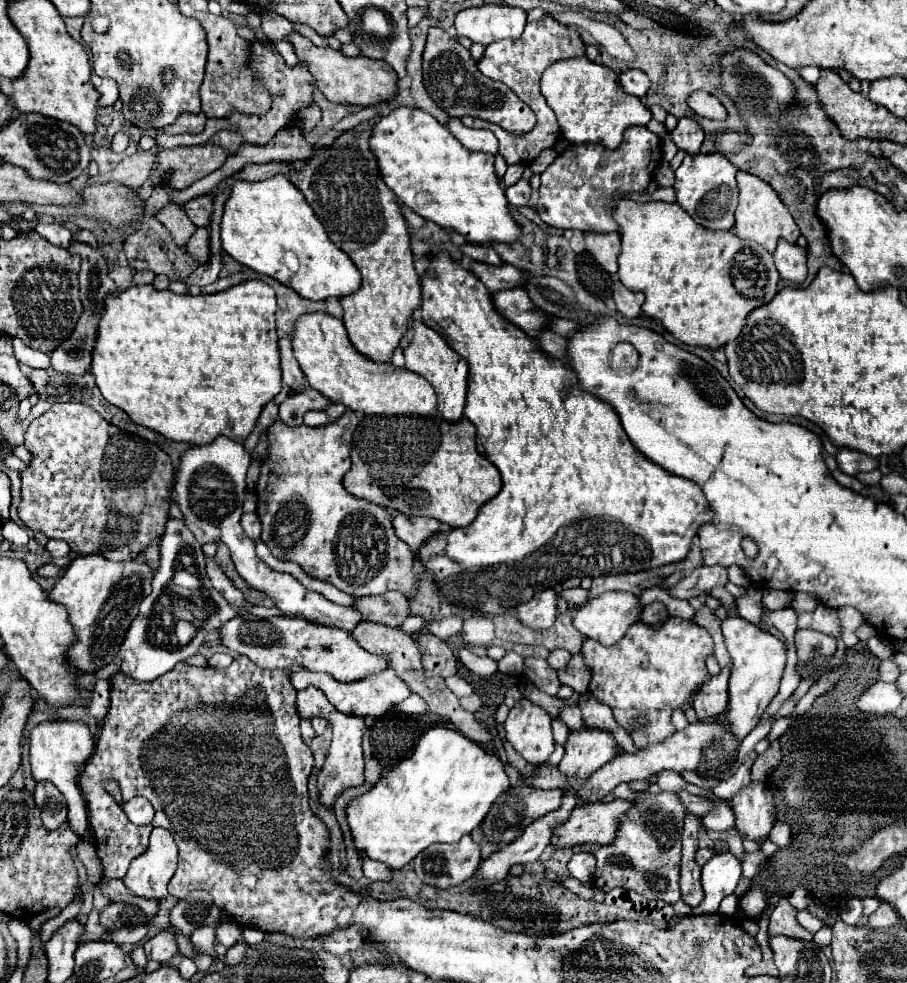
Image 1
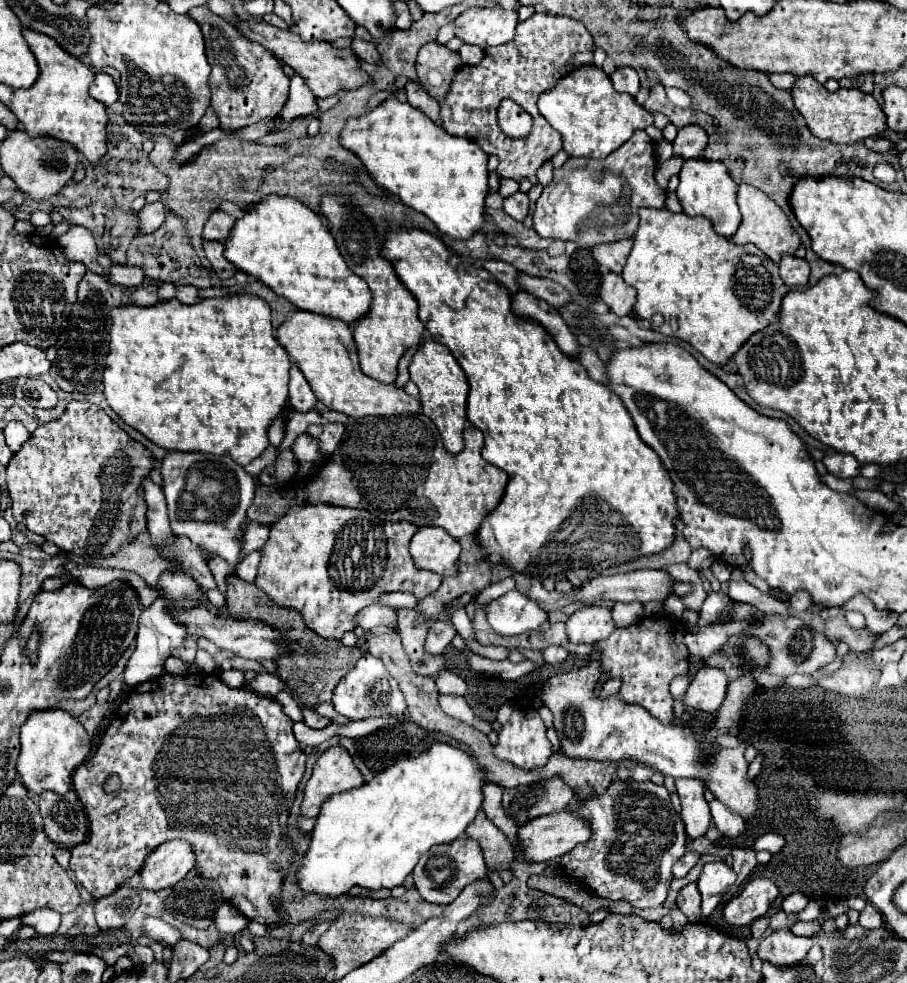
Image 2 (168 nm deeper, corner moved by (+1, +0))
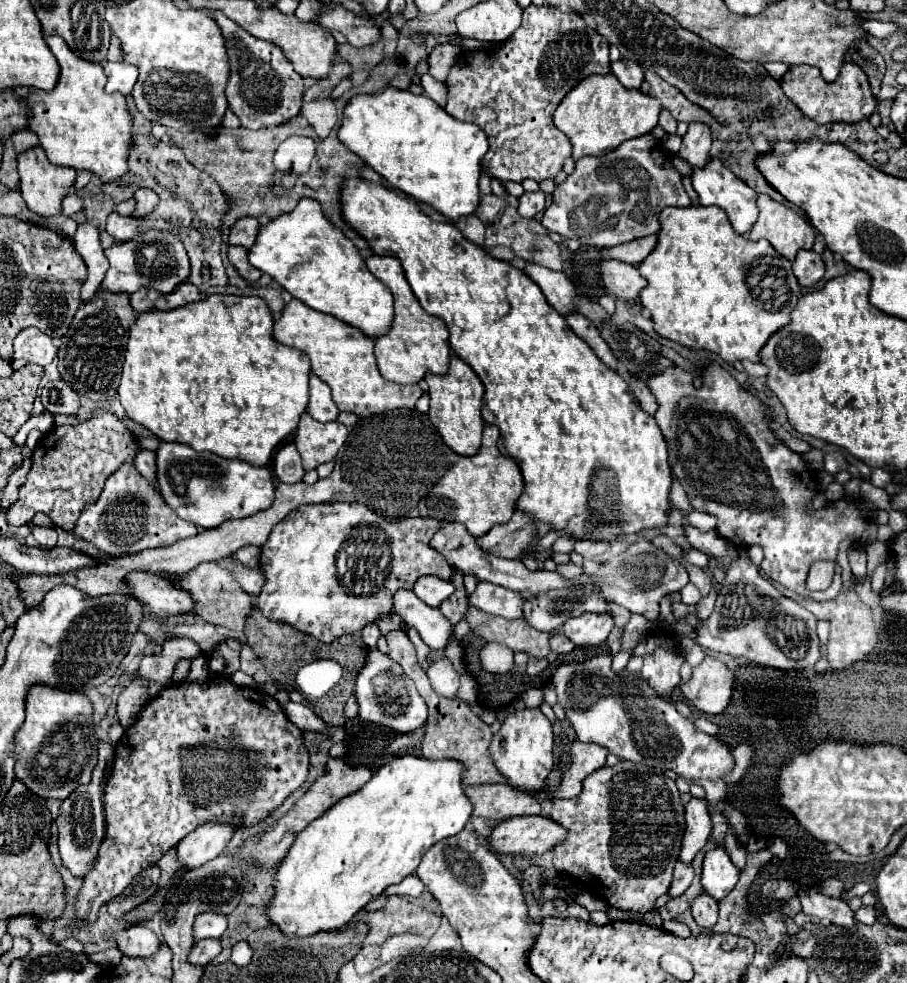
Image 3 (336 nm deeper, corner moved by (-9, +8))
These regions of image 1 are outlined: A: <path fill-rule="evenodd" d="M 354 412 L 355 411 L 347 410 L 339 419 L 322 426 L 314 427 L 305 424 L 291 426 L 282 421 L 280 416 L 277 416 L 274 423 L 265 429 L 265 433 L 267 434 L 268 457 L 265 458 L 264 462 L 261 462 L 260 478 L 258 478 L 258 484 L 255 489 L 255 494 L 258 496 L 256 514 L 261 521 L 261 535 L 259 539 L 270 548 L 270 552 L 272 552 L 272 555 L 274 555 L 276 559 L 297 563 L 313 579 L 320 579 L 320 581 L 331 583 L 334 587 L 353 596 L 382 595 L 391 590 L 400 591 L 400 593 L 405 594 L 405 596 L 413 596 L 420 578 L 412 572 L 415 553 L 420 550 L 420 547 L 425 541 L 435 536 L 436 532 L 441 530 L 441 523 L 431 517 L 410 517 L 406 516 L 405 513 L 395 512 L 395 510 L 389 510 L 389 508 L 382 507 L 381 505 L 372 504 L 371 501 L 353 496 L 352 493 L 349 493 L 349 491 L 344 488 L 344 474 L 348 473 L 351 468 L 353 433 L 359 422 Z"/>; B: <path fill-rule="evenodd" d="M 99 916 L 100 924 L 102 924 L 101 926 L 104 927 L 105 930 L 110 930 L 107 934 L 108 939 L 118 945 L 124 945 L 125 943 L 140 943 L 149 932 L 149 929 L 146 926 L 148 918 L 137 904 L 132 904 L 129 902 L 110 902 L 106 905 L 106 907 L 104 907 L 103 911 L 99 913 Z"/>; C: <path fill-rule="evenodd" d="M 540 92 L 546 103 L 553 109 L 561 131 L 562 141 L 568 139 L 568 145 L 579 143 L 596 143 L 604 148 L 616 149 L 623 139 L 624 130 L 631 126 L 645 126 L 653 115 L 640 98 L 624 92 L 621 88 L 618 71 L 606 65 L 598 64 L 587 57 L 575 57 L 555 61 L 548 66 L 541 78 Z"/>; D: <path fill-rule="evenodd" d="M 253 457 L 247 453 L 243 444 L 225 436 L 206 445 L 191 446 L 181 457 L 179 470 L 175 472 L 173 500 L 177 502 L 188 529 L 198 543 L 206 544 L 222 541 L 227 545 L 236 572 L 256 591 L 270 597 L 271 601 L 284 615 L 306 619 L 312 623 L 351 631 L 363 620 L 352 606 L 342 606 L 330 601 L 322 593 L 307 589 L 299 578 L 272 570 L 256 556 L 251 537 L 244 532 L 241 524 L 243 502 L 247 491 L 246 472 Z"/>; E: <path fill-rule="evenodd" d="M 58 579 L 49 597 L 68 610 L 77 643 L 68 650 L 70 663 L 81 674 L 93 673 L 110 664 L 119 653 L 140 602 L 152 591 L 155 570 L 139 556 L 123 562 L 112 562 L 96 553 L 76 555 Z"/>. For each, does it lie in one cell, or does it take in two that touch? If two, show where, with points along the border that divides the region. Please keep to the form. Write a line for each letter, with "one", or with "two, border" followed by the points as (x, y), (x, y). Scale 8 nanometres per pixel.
A: two, border (395, 512), (391, 519), (393, 531), (414, 554)
B: two, border (145, 925), (139, 925), (136, 928), (123, 927), (110, 930)
C: one
D: one
E: one

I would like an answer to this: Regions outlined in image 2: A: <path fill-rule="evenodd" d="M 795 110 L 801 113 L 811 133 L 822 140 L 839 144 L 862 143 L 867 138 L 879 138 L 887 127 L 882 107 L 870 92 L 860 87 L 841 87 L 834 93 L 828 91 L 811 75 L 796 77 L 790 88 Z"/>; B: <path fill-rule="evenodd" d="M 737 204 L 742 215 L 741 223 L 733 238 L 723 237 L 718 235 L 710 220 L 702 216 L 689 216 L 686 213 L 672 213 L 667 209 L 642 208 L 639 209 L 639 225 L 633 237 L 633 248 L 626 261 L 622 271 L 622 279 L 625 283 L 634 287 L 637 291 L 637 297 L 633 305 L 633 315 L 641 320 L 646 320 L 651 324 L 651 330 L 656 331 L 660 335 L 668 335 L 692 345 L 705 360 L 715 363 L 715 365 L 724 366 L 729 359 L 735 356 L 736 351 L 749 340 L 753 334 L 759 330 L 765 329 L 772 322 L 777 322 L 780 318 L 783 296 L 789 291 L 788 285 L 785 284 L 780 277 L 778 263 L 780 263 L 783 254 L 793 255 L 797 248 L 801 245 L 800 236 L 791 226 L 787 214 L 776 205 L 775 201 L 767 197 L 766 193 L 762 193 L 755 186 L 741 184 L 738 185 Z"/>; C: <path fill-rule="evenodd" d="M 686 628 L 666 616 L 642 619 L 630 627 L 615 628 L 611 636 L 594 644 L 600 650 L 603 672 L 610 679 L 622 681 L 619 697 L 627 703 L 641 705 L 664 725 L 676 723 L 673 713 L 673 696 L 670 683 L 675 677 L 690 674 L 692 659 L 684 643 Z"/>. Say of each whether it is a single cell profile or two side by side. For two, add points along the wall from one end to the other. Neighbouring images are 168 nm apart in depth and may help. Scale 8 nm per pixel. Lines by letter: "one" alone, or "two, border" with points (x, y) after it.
A: one
B: two, border (731, 239), (737, 244), (755, 244), (777, 264)
C: one

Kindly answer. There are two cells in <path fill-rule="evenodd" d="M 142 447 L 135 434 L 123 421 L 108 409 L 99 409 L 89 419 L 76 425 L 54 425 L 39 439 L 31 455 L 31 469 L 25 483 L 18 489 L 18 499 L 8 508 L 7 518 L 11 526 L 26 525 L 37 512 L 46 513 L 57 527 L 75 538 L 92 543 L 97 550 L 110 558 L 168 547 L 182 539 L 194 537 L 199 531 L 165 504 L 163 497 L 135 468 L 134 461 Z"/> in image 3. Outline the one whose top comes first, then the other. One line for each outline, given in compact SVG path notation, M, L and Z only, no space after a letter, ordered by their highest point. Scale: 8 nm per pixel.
M99 409L90 414L89 419L80 421L76 425L54 425L39 439L37 447L31 455L31 469L25 483L18 489L18 499L8 508L7 518L11 526L26 525L37 512L46 513L57 527L61 527L67 533L74 534L74 528L81 517L81 512L89 505L96 504L103 492L105 482L110 474L113 474L123 465L132 465L137 453L142 447L137 443L135 434L124 425L123 421L108 409Z
M123 465L105 482L96 504L81 512L74 528L74 537L92 543L97 550L110 558L168 547L182 539L194 537L199 531L165 504L163 497L137 471L135 465Z

